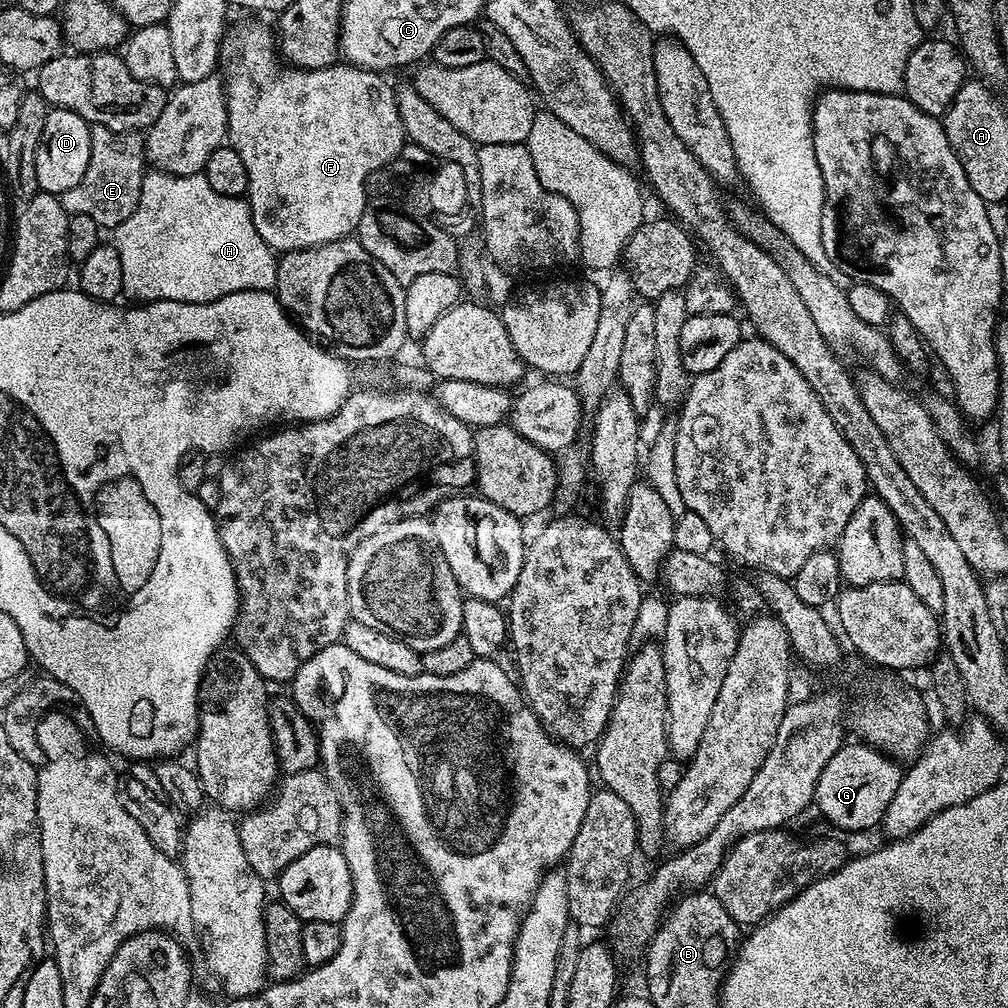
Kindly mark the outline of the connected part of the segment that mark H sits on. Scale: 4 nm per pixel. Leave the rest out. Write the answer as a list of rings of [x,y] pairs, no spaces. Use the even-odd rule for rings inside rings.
[[[148,170],[144,173],[142,182],[142,194],[138,198],[138,206],[126,222],[122,222],[114,229],[114,243],[118,250],[118,258],[122,258],[122,286],[123,295],[133,296],[136,302],[151,302],[154,300],[173,300],[174,302],[190,302],[191,304],[205,304],[214,302],[226,294],[238,294],[246,290],[255,292],[272,292],[276,286],[276,262],[277,253],[272,251],[271,246],[262,242],[262,234],[254,230],[252,211],[247,199],[238,196],[223,196],[218,194],[210,186],[210,182],[202,174],[195,176],[172,176],[169,172],[157,172]]]

